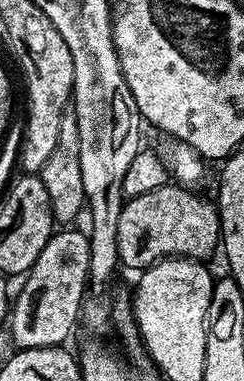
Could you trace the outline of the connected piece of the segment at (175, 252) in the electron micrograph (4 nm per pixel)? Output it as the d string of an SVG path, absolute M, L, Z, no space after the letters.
M175 182L162 185L150 194L131 197L118 218L118 254L126 269L143 270L157 260L187 258L207 261L212 251L217 251L220 239L220 214L215 203L203 200L199 191Z

